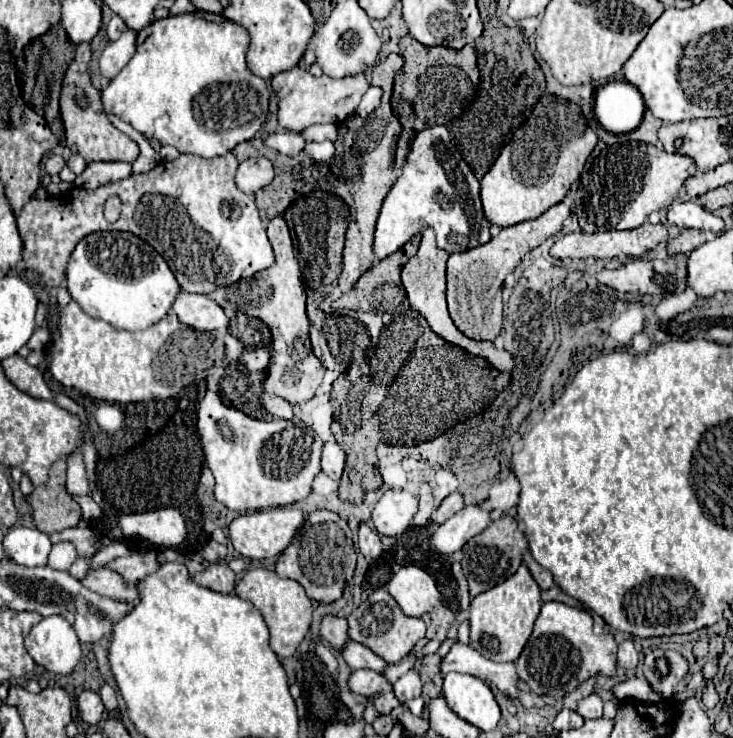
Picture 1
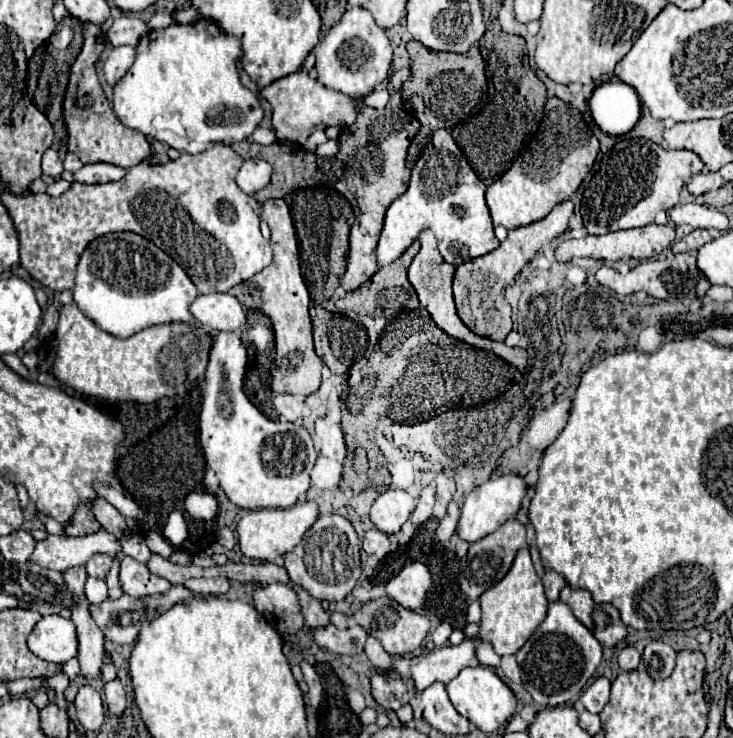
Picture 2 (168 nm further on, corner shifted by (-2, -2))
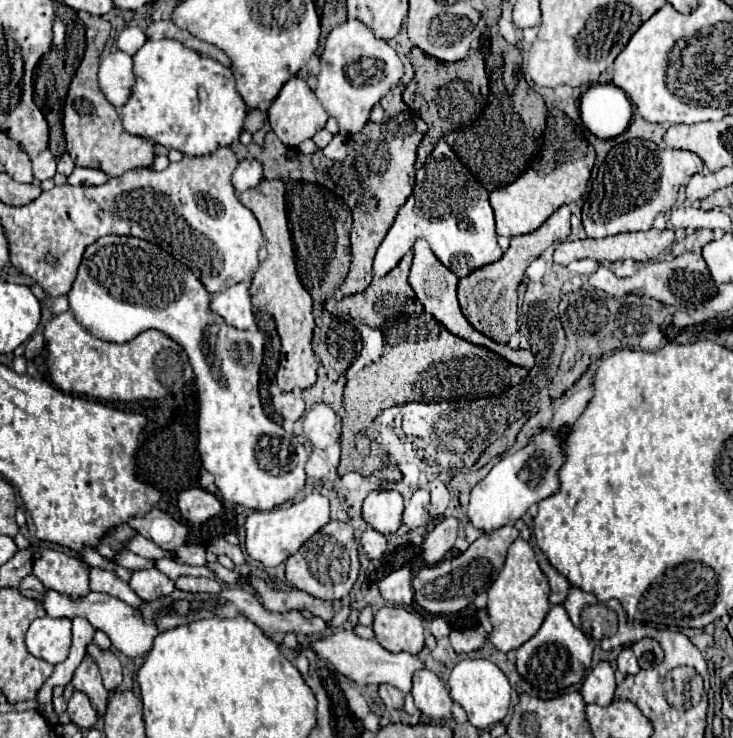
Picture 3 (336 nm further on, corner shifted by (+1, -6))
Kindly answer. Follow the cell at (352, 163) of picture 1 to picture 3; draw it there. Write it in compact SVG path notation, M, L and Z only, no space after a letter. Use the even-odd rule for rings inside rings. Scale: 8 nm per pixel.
M396 85L390 89L390 93L382 99L382 107L386 109L386 117L388 121L382 125L386 127L386 131L382 129L380 131L380 125L376 123L368 123L360 133L354 135L354 149L348 151L346 159L342 161L342 167L326 167L324 173L314 173L314 167L312 167L312 157L310 155L302 155L302 153L290 153L290 159L288 159L288 149L284 147L278 147L274 149L272 145L266 145L266 147L258 147L258 145L248 145L248 157L254 157L258 159L262 165L264 165L264 177L266 179L282 179L286 181L286 175L290 179L304 179L304 181L312 181L312 183L320 183L320 185L326 185L328 189L332 189L334 193L338 193L344 203L350 207L352 211L352 217L354 217L354 225L350 229L350 241L352 241L352 267L350 267L350 273L344 281L344 285L340 287L342 295L354 295L354 293L360 293L364 291L370 283L372 283L372 259L376 255L376 249L380 247L382 239L386 237L390 225L394 223L394 217L398 213L398 209L406 203L406 199L410 197L412 189L414 189L414 175L416 175L416 149L422 141L422 137L426 135L428 131L428 125L410 111L410 107L402 101L402 91L404 91L404 85Z

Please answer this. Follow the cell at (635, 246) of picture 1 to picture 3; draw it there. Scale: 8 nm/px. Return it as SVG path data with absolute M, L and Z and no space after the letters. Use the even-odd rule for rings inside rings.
M648 229L648 231L638 231L638 233L620 233L620 235L612 235L612 237L604 237L604 239L582 239L582 241L562 241L558 243L556 251L554 251L554 261L560 265L568 265L570 261L576 259L584 259L590 257L598 263L612 263L612 261L620 261L620 259L634 259L634 261L648 261L658 257L666 247L670 247L674 243L674 231L672 229Z

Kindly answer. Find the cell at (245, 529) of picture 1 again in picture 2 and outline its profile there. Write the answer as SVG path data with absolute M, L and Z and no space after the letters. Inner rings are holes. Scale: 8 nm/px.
M305 501L303 505L295 505L291 509L253 509L241 517L237 523L237 537L239 547L245 557L259 559L259 561L275 561L277 557L293 551L305 531L315 523L319 511L313 501Z

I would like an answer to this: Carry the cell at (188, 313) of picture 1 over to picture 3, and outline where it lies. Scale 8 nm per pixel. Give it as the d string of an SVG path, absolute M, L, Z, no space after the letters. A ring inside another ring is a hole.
M242 281L224 293L212 297L210 309L236 329L254 329L254 307L250 297L250 281Z

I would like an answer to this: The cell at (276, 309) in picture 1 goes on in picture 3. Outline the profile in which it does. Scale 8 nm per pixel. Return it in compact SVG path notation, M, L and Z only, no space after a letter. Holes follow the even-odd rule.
M262 179L258 187L252 187L250 191L240 193L240 201L254 213L258 219L262 233L266 237L266 251L268 257L264 263L260 263L258 271L252 277L252 301L254 307L270 313L276 319L278 335L282 341L282 355L280 355L280 367L276 373L276 383L282 391L302 391L316 383L316 369L318 359L312 351L312 331L315 328L315 319L312 317L312 297L302 287L298 273L296 273L296 257L288 219L286 219L284 181L280 179Z

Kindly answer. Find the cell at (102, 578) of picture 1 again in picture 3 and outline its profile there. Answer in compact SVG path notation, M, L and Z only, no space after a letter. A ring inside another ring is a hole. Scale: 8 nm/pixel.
M152 567L146 571L134 571L132 579L130 579L130 587L144 601L154 601L158 597L170 595L174 591L174 581Z

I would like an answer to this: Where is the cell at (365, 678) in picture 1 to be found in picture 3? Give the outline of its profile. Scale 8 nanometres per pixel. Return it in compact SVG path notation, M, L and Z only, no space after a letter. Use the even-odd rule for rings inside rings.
M380 685L380 697L386 703L386 707L394 707L394 709L404 707L404 693L392 685Z

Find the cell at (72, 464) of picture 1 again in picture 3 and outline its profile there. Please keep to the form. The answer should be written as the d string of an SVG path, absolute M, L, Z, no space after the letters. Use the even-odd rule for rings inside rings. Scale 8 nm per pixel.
M136 535L128 545L126 545L132 553L140 555L140 557L146 557L146 559L162 559L162 557L172 557L172 551L166 551L166 549L160 549L156 543L152 543L150 539L142 537L142 535Z

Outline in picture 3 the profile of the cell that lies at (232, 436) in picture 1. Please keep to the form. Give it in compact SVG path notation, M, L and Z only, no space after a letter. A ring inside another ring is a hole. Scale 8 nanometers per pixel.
M106 235L84 251L84 259L68 293L68 301L78 323L102 341L126 343L146 329L158 329L186 351L198 389L198 453L202 467L214 475L216 487L228 503L268 511L290 501L304 489L304 463L308 459L304 445L298 443L296 437L282 439L286 437L286 431L278 423L270 421L262 409L258 383L264 359L264 335L258 329L234 329L222 317L214 315L210 311L210 293L184 263L144 239Z

